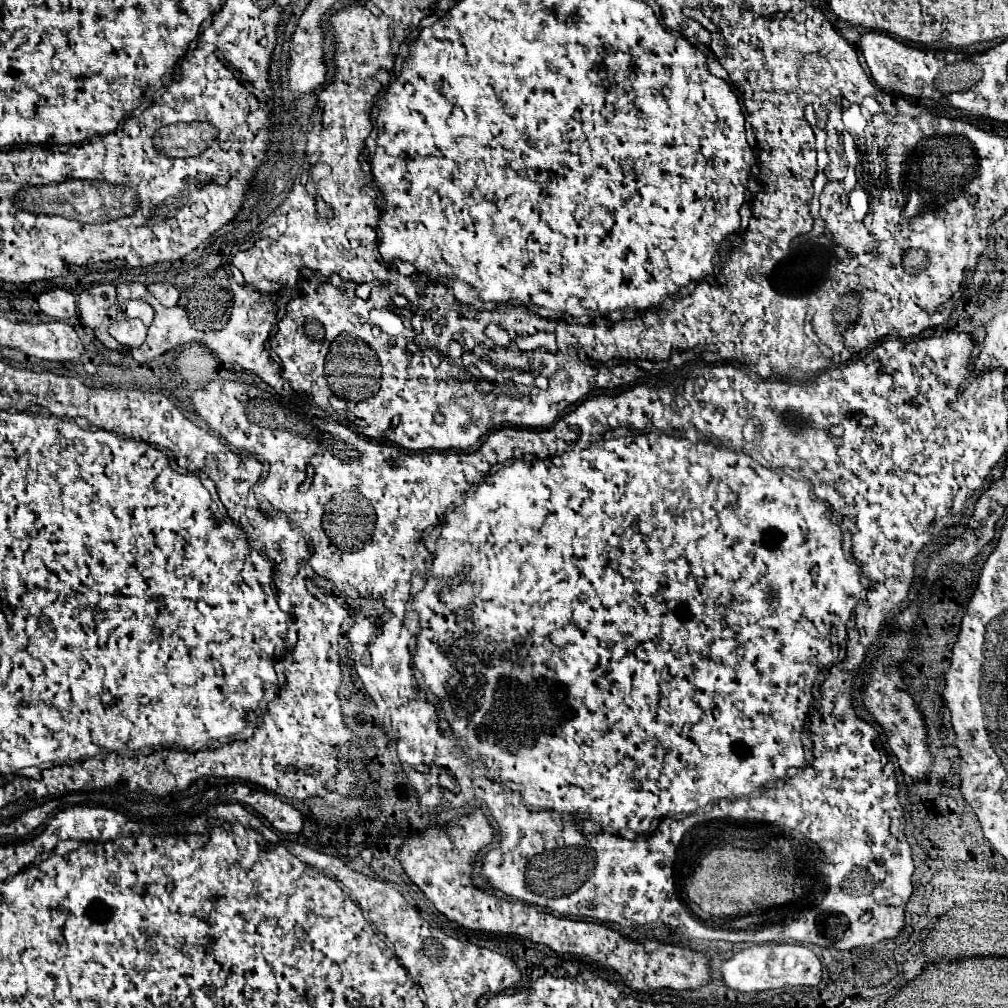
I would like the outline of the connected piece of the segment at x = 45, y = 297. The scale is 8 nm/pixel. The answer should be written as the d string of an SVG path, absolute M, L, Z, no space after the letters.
M52 289L38 297L40 311L48 317L66 321L76 313L76 297L66 289Z

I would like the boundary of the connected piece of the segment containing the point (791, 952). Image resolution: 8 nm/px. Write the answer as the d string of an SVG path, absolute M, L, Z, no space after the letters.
M784 943L784 945L752 945L736 953L732 959L724 961L720 975L726 987L740 992L764 991L778 987L800 987L818 985L822 979L820 959L804 945Z

